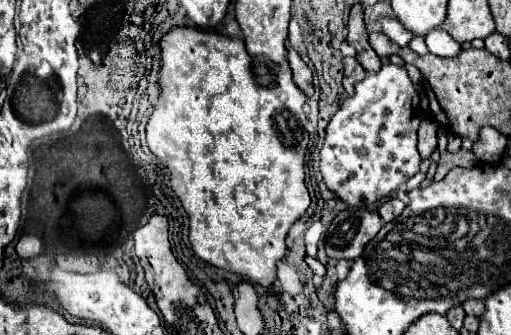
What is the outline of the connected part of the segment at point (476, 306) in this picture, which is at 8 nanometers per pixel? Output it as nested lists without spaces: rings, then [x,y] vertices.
[[[470,299],[470,301],[464,301],[462,307],[464,307],[466,315],[476,315],[476,317],[480,317],[482,311],[484,311],[484,301],[482,301],[482,299]]]

